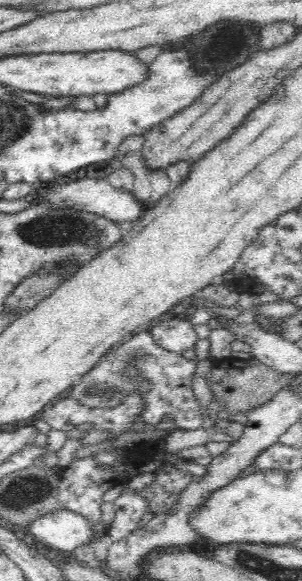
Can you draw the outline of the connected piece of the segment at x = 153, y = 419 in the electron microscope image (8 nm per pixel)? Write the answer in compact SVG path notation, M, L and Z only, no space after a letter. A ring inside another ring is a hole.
M150 330L141 331L126 337L119 345L111 348L98 364L87 375L79 378L68 394L81 405L90 408L107 408L114 406L129 394L142 392L146 401L145 420L151 426L158 425L166 415L171 415L179 429L197 430L203 426L203 416L200 404L193 393L192 381L199 363L189 360L182 353L171 352L155 344ZM131 364L138 366L138 374L133 379L127 379L127 369ZM90 388L117 388L118 394L111 400L102 400L98 394L88 394Z

